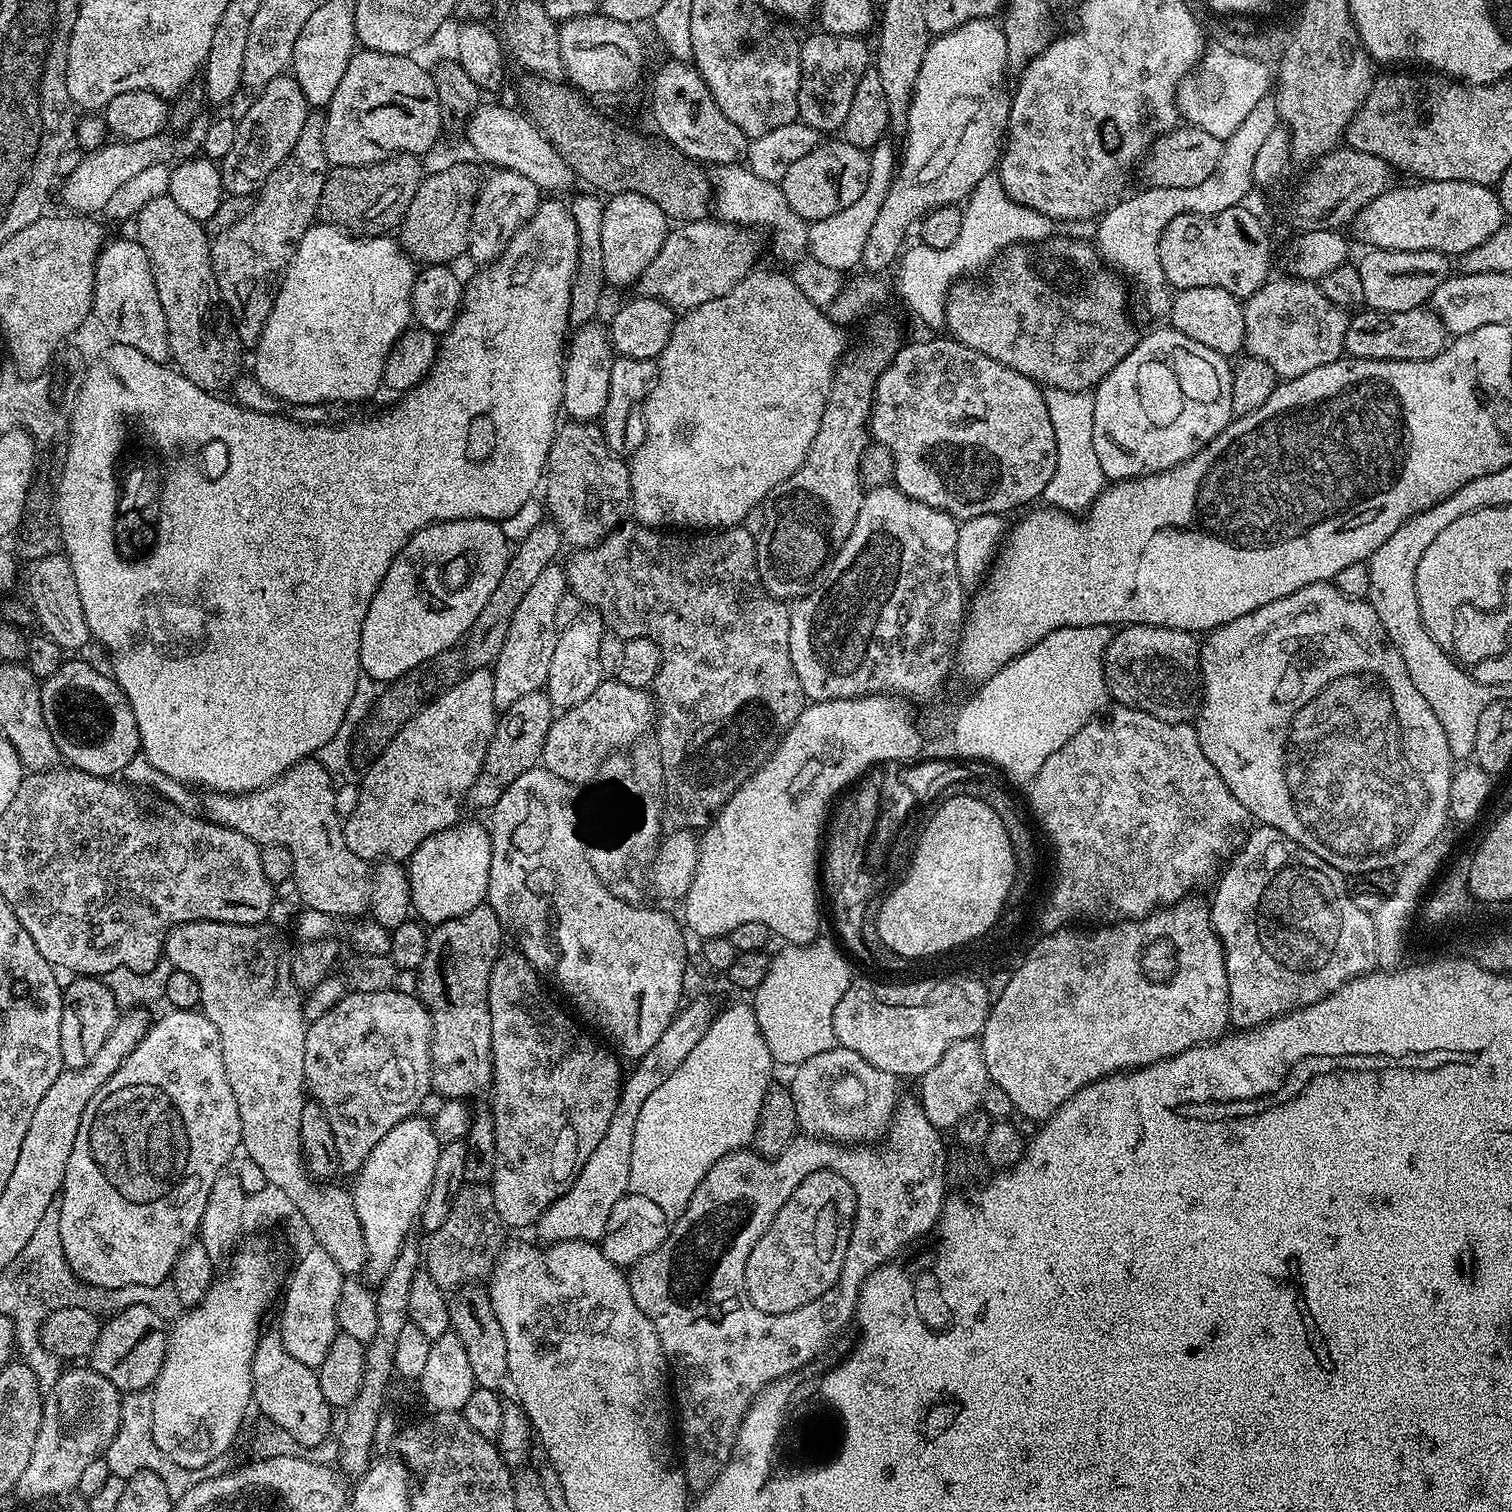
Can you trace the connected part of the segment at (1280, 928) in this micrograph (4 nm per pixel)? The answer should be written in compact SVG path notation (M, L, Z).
M1265 824L1253 827L1244 839L1236 855L1227 861L1226 867L1219 873L1215 881L1216 893L1210 899L1210 919L1212 929L1220 940L1226 962L1226 982L1228 983L1228 1018L1231 1027L1236 1030L1257 1028L1259 1024L1265 1024L1267 1020L1273 1020L1279 1016L1285 1016L1287 1012L1293 1012L1295 1008L1305 1008L1322 998L1326 998L1331 992L1337 992L1347 981L1356 976L1367 976L1377 967L1376 939L1374 938L1373 913L1356 905L1353 893L1344 885L1345 873L1339 872L1334 866L1322 862L1318 854L1310 854L1298 842L1286 838L1282 830L1274 830Z

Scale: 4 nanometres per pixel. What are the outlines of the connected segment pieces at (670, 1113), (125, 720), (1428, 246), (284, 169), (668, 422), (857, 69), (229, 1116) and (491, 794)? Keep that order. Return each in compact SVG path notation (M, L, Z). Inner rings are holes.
M751 1003L732 1004L729 1008L721 1007L712 1017L712 1025L706 1030L706 1034L702 1034L702 1040L698 1042L698 1046L694 1046L694 1050L686 1054L686 1062L682 1062L682 1066L678 1066L678 1070L674 1070L674 1074L670 1074L670 1078L666 1078L666 1082L662 1082L662 1086L658 1086L658 1090L654 1090L654 1094L650 1094L650 1098L646 1098L646 1103L642 1105L638 1122L634 1122L634 1154L630 1154L629 1189L637 1196L650 1198L650 1202L657 1204L658 1210L662 1210L662 1214L666 1214L669 1218L675 1218L684 1213L698 1182L707 1174L710 1166L714 1166L714 1162L718 1162L718 1158L722 1158L726 1153L739 1152L753 1143L764 1099L767 1098L770 1085L773 1083L771 1082L772 1068L774 1069L774 1061L766 1046L766 1038L762 1038L762 1030L758 1030L758 1018L754 1018Z
M76 658L65 659L58 674L41 683L42 715L46 718L46 726L50 726L50 734L54 734L54 746L58 746L61 757L71 767L95 776L115 777L115 772L122 771L135 756L141 755L138 722L124 692L107 671L99 672L84 660L72 659Z
M1461 180L1408 183L1412 184L1405 188L1389 187L1356 215L1356 236L1365 240L1369 249L1395 252L1434 250L1449 258L1462 258L1474 250L1474 246L1482 246L1482 242L1498 234L1506 222L1499 195L1489 185Z
M312 110L306 126L302 126L302 134L298 134L298 142L294 142L294 150L260 187L250 214L211 241L212 273L241 345L255 346L258 342L266 318L270 318L284 269L298 242L302 242L302 234L317 223L324 177L329 171L324 149L324 112Z
M753 270L741 278L738 286L722 298L714 298L714 302L702 302L702 306L687 309L684 316L672 325L670 342L664 347L664 353L658 357L656 383L648 391L644 402L644 421L646 434L642 446L631 453L628 477L632 487L630 512L639 523L657 530L719 530L735 528L743 525L744 520L763 502L766 497L794 470L802 466L806 454L810 450L810 442L814 442L814 434L818 434L818 422L822 422L822 410L826 406L828 396L832 393L832 380L836 377L836 365L840 363L850 340L844 337L845 329L828 316L825 309L814 306L802 290L792 281L791 275L780 272L759 272Z
M816 30L813 36L803 37L800 45L800 85L798 86L798 120L822 134L836 134L843 129L846 113L854 98L862 74L870 66L870 44L859 36L839 36L823 30Z
M168 1010L165 1016L160 1016L157 1020L155 1017L149 1023L148 1032L142 1038L142 1042L138 1042L138 1046L134 1046L134 1050L128 1055L126 1062L122 1062L122 1066L118 1066L118 1070L114 1070L112 1077L100 1087L98 1094L94 1094L94 1098L90 1098L90 1106L86 1106L86 1110L82 1114L82 1122L78 1125L78 1138L74 1138L74 1150L70 1150L70 1162L66 1162L66 1178L64 1179L63 1189L58 1197L58 1207L60 1210L58 1230L62 1238L62 1250L66 1254L66 1262L77 1280L81 1284L89 1284L91 1288L121 1288L122 1286L150 1286L153 1288L155 1284L165 1283L171 1277L172 1268L176 1265L178 1254L187 1244L193 1243L194 1237L200 1231L202 1214L206 1214L206 1198L210 1198L210 1186L214 1186L214 1182L227 1169L224 1167L227 1166L228 1159L235 1152L238 1152L238 1149L241 1147L241 1130L242 1122L238 1118L238 1102L234 1102L234 1090L230 1090L230 1081L226 1079L226 1066L222 1066L222 1038L218 1038L218 1030L214 1026L214 1022L210 1022L210 1018L206 1018L203 1011L200 1010Z
M547 691L526 694L514 702L514 706L503 709L496 721L496 732L492 735L490 746L486 750L486 758L482 762L482 770L478 778L474 778L474 786L470 786L467 807L490 810L510 790L517 778L522 778L531 768L540 764L542 746L546 742L546 734L554 719L554 709Z

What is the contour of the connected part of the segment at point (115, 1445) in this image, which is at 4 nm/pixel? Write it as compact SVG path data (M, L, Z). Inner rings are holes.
M136 1394L125 1399L121 1403L119 1428L102 1458L107 1462L109 1475L112 1476L128 1479L138 1472L155 1472L166 1484L167 1493L173 1500L177 1500L202 1479L202 1474L199 1469L188 1469L177 1463L171 1463L156 1449L152 1436L152 1418L151 1395Z

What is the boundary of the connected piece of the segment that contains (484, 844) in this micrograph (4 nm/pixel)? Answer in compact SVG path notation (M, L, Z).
M454 823L446 830L436 832L430 838L426 838L406 861L409 894L411 896L410 908L425 925L435 926L450 918L458 918L462 914L474 910L479 904L485 903L488 895L488 883L490 882L492 838L485 825L483 828L480 824L464 823Z

